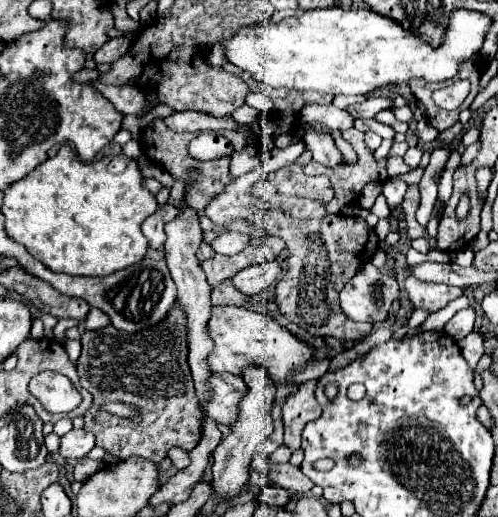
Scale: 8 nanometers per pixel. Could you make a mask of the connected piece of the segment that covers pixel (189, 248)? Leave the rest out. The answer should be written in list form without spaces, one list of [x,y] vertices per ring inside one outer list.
[[[184,207],[184,211],[172,219],[170,223],[166,223],[164,227],[166,231],[166,263],[168,269],[172,273],[172,279],[178,287],[178,301],[182,305],[186,305],[186,315],[188,315],[188,345],[190,345],[190,353],[188,353],[188,365],[192,369],[192,377],[194,377],[194,385],[196,385],[196,395],[200,399],[200,405],[206,403],[208,399],[208,383],[206,379],[210,377],[212,371],[208,371],[206,367],[206,355],[210,351],[210,335],[206,337],[206,319],[210,319],[210,285],[206,283],[204,271],[198,265],[196,259],[196,251],[198,251],[198,243],[202,243],[202,229],[198,223],[198,213],[190,211],[188,207]]]

